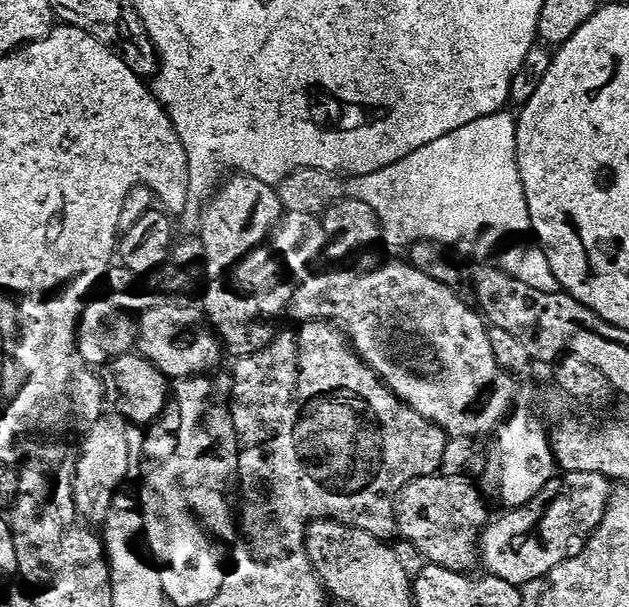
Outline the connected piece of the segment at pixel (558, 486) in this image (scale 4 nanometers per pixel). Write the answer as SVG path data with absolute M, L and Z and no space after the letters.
M568 473L565 476L555 475L549 483L542 488L540 495L536 495L536 499L532 499L528 503L524 503L518 509L511 509L509 511L503 512L503 517L498 517L489 522L486 528L482 530L482 535L480 538L480 561L484 566L486 564L485 572L491 577L499 577L504 579L504 583L512 583L519 587L532 582L541 582L543 579L549 577L550 572L556 567L560 567L560 563L564 563L568 559L572 559L576 555L582 553L582 549L585 547L587 541L590 540L590 534L598 528L598 525L604 519L606 514L606 508L610 506L610 498L612 496L612 482L609 477L604 475L588 475L587 473Z

